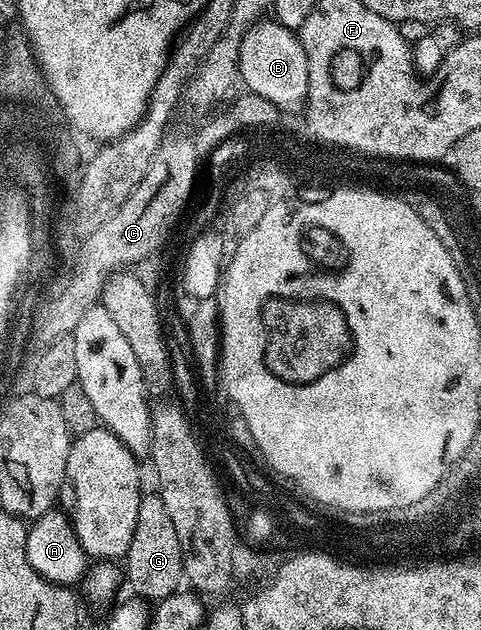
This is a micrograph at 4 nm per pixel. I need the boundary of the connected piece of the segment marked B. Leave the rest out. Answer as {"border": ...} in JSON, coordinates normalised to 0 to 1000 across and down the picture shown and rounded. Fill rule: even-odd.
{"border":[[[572,29],[532,32],[501,67],[497,117],[520,144],[543,149],[543,156],[559,156],[559,162],[574,165],[590,179],[611,179],[636,162],[642,132],[638,87],[615,46],[595,44]]]}

